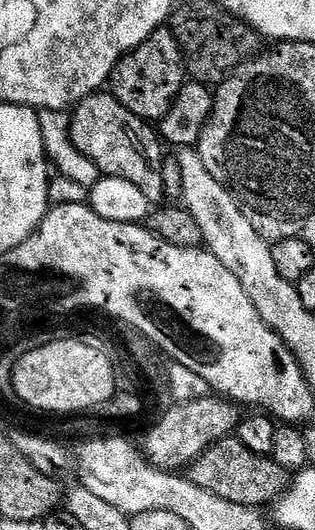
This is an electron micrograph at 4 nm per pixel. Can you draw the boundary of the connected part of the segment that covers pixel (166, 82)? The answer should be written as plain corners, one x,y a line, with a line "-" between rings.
165,26
158,29
145,44
129,52
116,65
116,69
112,71
110,92
118,98
118,102
122,102
122,106
126,106
126,110
133,112
138,119
159,122
171,110
185,81
184,55
181,54
176,44
171,27

